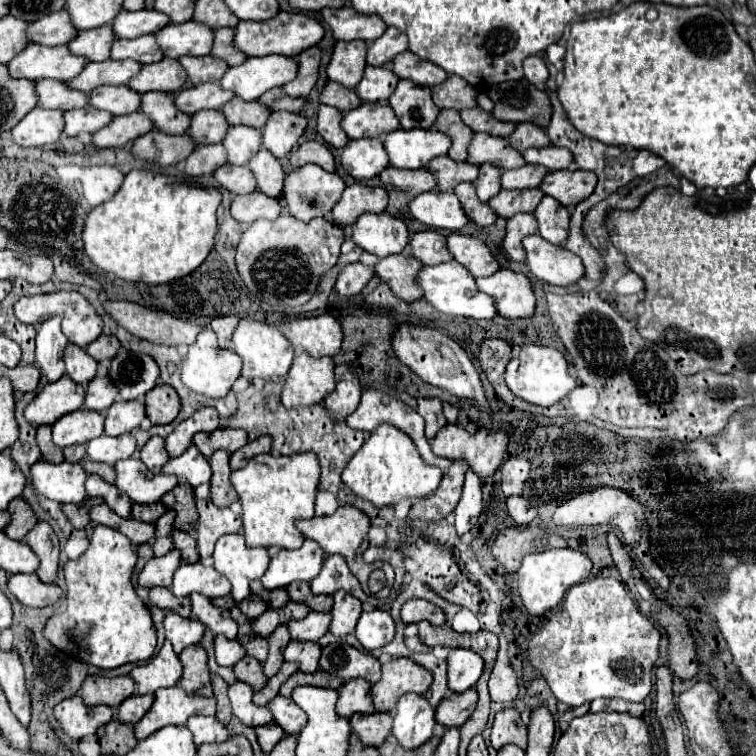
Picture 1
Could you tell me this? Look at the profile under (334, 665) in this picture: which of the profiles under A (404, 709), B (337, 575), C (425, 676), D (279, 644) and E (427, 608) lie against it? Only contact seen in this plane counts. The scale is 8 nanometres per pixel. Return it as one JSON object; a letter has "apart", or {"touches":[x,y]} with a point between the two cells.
{"A":"apart","B":"apart","C":{"touches":[380,676]},"D":"apart","E":"apart"}

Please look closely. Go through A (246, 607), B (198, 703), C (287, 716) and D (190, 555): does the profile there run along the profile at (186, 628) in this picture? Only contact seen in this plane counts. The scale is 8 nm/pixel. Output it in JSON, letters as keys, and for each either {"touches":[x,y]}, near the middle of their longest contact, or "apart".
{"A":"apart","B":"apart","C":"apart","D":"apart"}

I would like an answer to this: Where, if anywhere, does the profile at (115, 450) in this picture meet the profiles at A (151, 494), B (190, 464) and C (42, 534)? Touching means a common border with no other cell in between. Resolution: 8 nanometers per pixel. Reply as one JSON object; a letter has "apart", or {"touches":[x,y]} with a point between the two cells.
{"A":{"touches":[125,459]},"B":"apart","C":"apart"}

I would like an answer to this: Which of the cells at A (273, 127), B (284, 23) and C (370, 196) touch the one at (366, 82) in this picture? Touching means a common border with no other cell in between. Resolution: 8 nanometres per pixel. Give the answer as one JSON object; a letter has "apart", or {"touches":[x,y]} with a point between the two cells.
{"A":"apart","B":"apart","C":"apart"}

